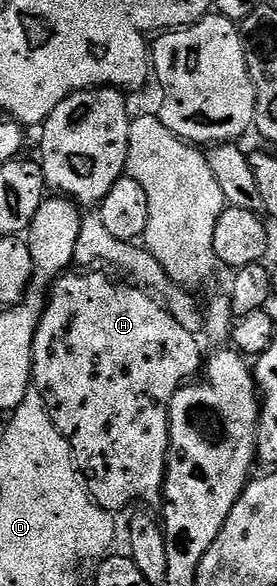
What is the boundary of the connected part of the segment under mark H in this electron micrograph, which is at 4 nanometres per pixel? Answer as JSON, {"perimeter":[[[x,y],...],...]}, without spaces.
{"perimeter":[[[68,270],[54,280],[51,291],[47,295],[47,304],[41,316],[40,325],[33,342],[32,356],[32,384],[46,398],[46,410],[50,410],[50,418],[54,426],[70,442],[72,459],[75,460],[77,469],[88,486],[88,493],[107,512],[120,514],[123,508],[145,500],[152,504],[161,499],[164,490],[164,475],[168,469],[168,415],[174,394],[185,382],[191,381],[202,368],[202,349],[196,341],[196,334],[189,332],[180,322],[176,321],[164,305],[151,292],[145,291],[135,283],[119,284],[111,280],[100,270]]]}

